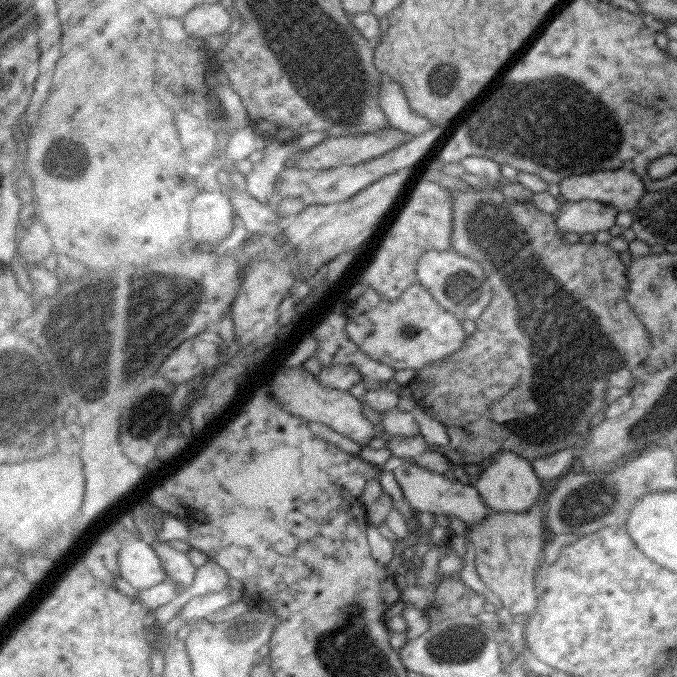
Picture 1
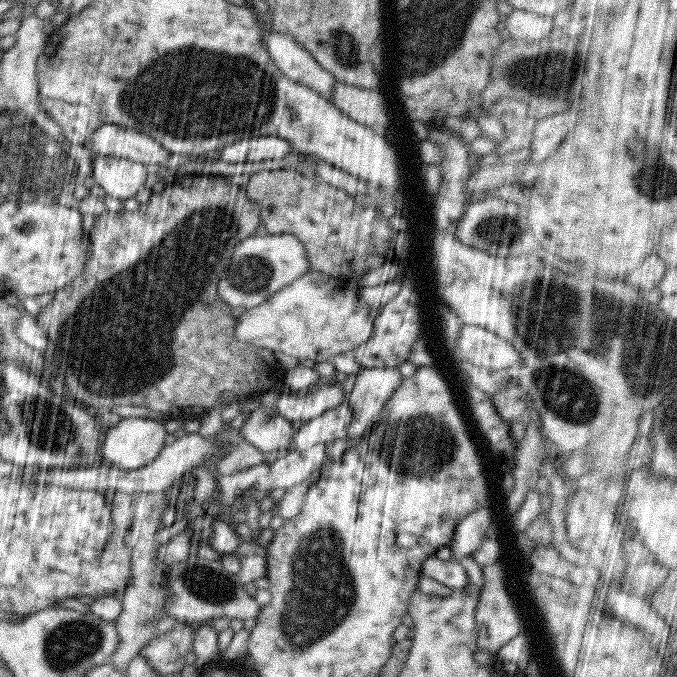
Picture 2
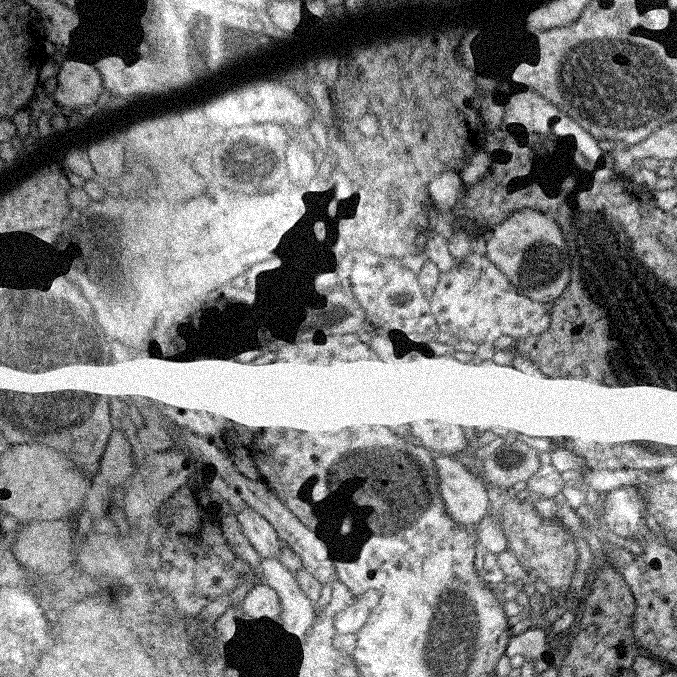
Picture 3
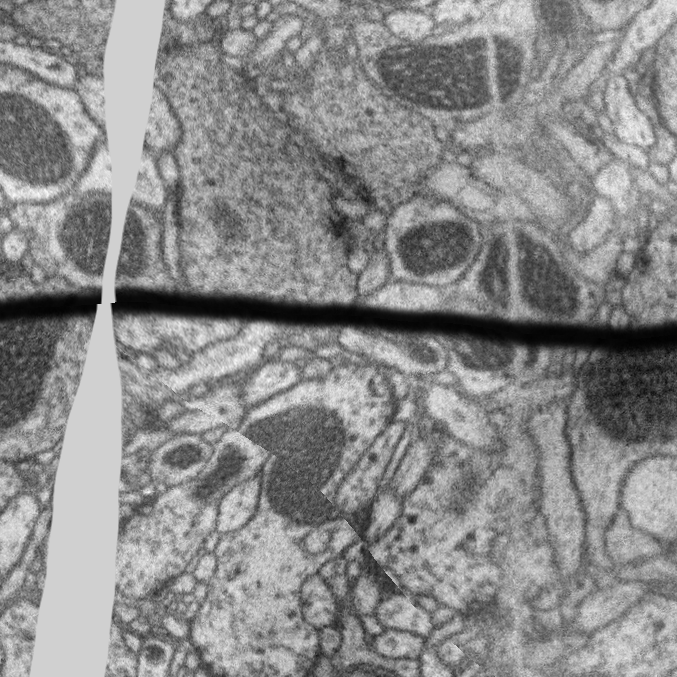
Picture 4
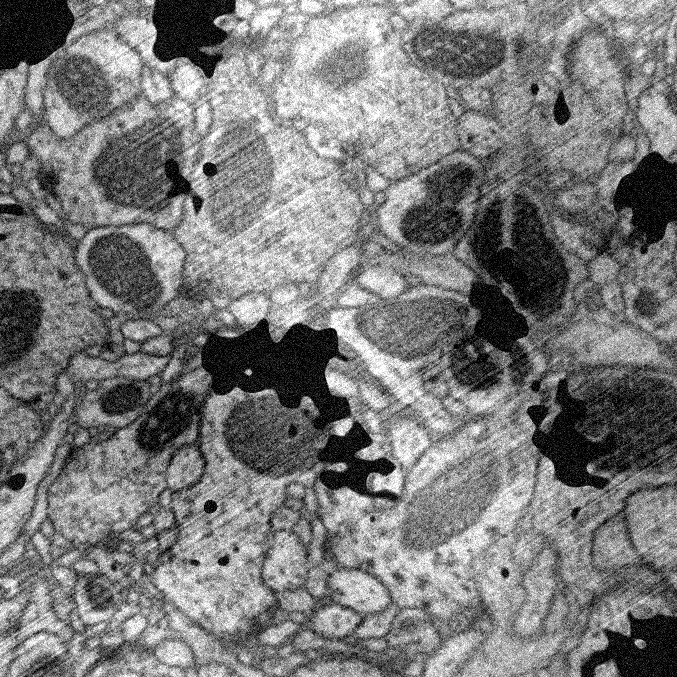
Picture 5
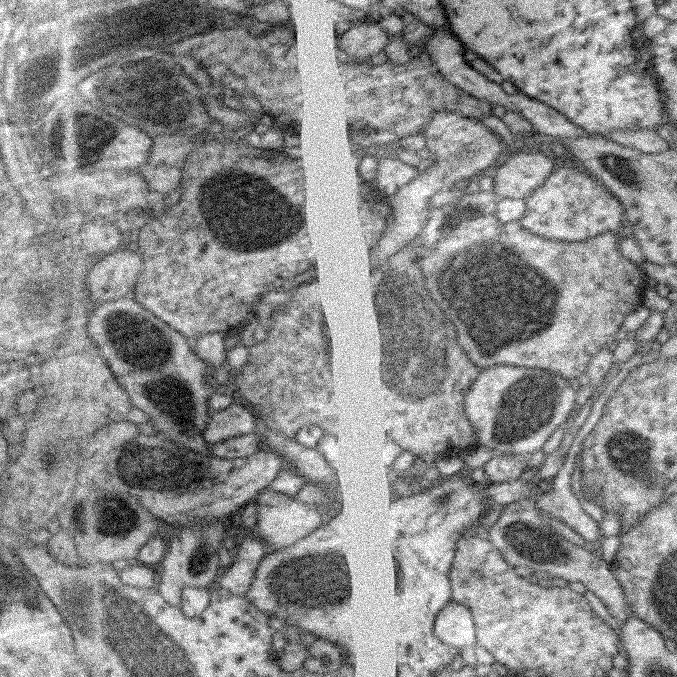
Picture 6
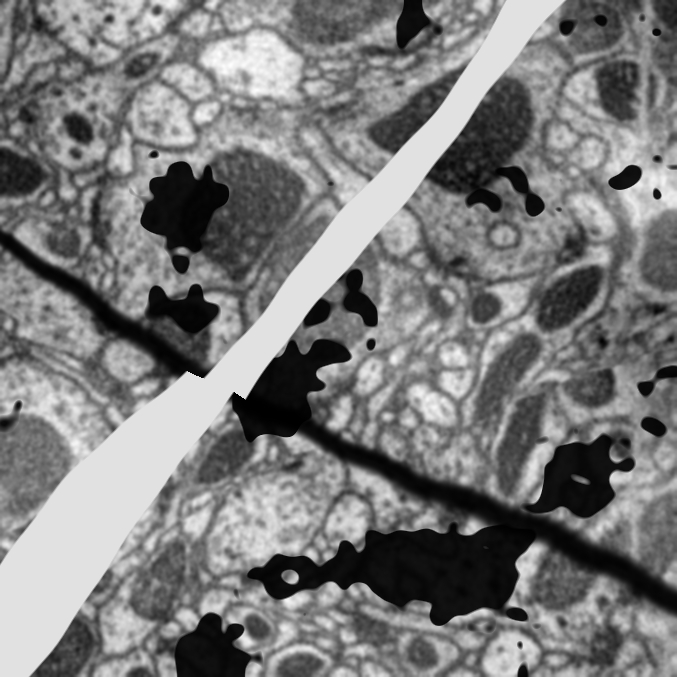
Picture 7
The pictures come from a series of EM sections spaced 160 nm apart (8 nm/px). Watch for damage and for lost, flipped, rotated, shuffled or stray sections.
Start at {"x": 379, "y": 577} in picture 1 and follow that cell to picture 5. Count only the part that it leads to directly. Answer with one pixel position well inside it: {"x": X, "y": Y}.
{"x": 257, "y": 432}

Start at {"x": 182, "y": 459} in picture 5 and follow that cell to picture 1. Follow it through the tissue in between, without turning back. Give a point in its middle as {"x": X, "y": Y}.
{"x": 300, "y": 393}

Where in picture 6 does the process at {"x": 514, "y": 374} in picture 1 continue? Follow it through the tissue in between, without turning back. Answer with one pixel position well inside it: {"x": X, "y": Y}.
{"x": 667, "y": 417}

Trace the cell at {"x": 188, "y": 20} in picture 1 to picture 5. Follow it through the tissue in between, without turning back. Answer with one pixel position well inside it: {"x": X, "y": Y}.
{"x": 431, "y": 5}

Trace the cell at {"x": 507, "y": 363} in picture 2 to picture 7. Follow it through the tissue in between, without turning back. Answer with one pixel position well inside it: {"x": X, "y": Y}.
{"x": 453, "y": 354}

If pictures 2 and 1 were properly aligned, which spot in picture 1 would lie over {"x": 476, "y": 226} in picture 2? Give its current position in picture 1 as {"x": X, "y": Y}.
{"x": 226, "y": 227}

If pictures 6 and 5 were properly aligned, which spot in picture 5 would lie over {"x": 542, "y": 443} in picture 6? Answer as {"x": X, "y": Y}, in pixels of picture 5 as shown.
{"x": 100, "y": 301}

